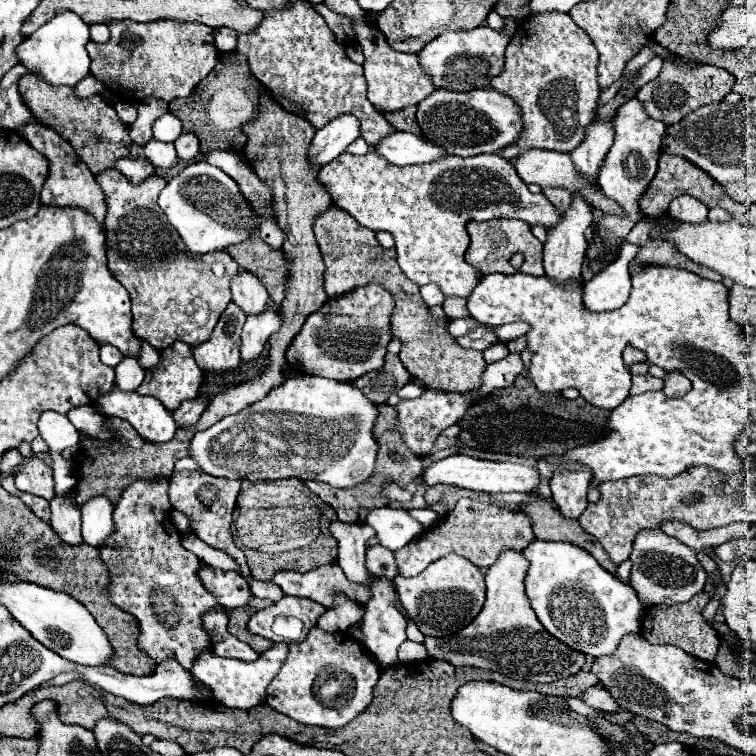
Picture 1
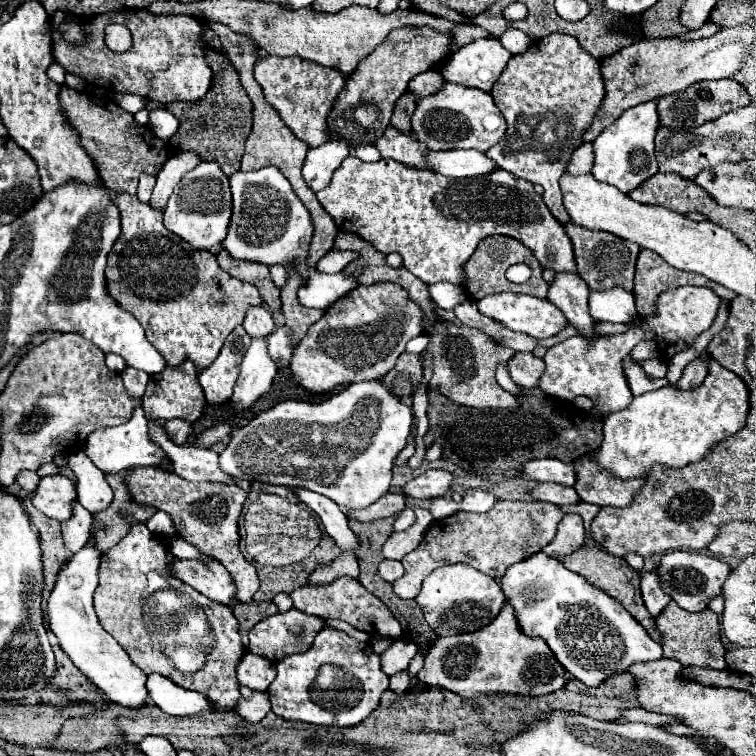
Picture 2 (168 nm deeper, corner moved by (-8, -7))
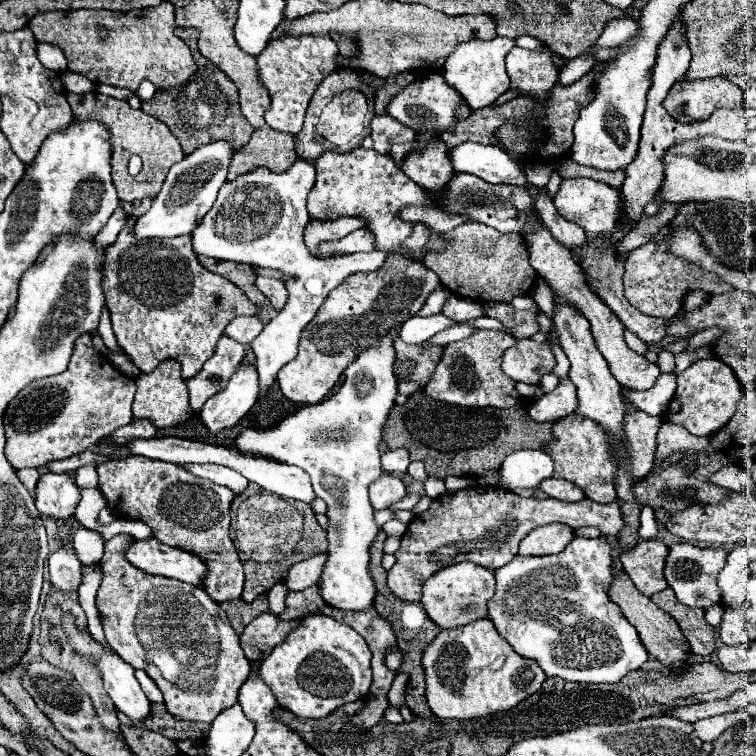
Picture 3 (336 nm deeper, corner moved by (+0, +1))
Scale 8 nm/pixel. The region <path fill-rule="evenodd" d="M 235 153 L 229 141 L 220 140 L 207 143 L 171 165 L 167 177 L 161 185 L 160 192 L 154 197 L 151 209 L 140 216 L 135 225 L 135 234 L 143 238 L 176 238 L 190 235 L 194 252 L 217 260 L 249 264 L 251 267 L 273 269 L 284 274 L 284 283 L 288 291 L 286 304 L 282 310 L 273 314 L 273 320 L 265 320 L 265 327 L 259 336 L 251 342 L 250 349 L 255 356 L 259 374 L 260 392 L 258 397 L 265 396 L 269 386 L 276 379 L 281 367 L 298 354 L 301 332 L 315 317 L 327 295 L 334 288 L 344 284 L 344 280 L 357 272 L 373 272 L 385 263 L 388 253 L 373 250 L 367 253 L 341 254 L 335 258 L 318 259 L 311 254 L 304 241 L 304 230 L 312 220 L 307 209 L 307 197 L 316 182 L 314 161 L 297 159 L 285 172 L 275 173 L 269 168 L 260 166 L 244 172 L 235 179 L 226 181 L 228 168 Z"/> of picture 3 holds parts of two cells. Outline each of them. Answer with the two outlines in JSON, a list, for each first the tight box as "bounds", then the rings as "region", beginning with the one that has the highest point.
[{"bounds":[135,140,234,238],"region":[[[220,140],[200,146],[180,162],[171,165],[151,209],[138,218],[135,234],[143,238],[176,238],[192,234],[216,202],[234,153],[234,146],[229,141]]]},{"bounds":[190,157,388,398],"region":[[[300,157],[282,173],[263,166],[251,169],[221,185],[211,211],[190,234],[194,252],[198,255],[273,269],[284,274],[288,291],[286,304],[273,314],[273,320],[265,320],[265,327],[250,345],[259,374],[259,398],[265,396],[280,368],[297,357],[301,332],[315,317],[327,295],[344,284],[351,274],[381,268],[388,256],[388,253],[376,249],[367,253],[336,255],[330,259],[318,259],[311,254],[305,245],[304,230],[312,220],[306,205],[315,182],[314,161]]]}]

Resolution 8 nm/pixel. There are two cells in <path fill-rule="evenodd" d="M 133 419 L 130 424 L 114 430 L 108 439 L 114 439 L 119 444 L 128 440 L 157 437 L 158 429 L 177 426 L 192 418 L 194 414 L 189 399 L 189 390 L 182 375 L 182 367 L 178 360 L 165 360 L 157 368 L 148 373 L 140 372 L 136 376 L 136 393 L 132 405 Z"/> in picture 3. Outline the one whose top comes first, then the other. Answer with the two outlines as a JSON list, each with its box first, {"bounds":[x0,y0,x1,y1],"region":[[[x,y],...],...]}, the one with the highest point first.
[{"bounds":[132,360,194,429],"region":[[[165,360],[157,368],[148,373],[140,372],[136,376],[136,393],[132,405],[133,419],[147,418],[158,429],[177,426],[192,418],[194,414],[189,399],[189,390],[182,375],[182,367],[178,360]]]},{"bounds":[108,418,158,444],"region":[[[141,418],[134,419],[130,424],[126,424],[126,426],[114,430],[108,435],[108,439],[114,439],[114,441],[118,441],[119,444],[126,444],[128,440],[157,437],[157,433],[158,427],[153,424],[151,420]]]}]

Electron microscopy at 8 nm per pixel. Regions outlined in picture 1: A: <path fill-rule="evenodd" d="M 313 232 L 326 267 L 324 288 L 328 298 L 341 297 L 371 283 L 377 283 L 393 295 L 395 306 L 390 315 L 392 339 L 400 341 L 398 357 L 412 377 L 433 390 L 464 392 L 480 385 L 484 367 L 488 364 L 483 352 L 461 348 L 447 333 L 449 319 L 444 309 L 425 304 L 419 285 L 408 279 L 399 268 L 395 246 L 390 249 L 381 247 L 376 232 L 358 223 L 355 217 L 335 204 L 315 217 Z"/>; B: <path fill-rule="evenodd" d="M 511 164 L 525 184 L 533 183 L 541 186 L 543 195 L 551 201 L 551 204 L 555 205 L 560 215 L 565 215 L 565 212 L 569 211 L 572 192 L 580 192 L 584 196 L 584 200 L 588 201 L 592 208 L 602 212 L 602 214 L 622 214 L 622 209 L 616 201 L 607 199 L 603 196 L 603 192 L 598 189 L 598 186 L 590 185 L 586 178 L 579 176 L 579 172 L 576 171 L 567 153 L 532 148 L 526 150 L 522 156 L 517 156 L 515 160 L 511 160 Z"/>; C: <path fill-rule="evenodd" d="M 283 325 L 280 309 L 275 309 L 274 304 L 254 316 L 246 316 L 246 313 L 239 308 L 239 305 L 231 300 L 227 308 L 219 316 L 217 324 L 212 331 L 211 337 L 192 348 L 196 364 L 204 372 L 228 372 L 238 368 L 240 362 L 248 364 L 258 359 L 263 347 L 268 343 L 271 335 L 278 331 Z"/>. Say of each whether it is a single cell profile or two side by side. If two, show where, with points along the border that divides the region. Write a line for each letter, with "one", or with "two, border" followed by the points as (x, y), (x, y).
A: one
B: two, border (542, 188), (556, 185), (566, 188), (571, 192)
C: two, border (246, 316), (240, 333), (239, 356), (241, 361)

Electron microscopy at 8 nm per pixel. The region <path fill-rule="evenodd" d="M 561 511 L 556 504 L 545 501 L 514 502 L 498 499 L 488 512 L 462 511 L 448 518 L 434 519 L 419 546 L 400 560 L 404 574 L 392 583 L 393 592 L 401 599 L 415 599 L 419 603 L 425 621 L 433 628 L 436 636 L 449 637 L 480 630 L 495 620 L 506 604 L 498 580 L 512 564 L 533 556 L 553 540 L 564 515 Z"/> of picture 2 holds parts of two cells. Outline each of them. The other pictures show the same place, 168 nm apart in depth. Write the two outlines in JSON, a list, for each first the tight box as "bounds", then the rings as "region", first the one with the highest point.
[{"bounds":[392,499,564,600],"region":[[[498,499],[488,512],[462,511],[448,518],[434,519],[419,546],[400,560],[404,574],[392,583],[393,592],[401,599],[414,600],[423,580],[435,569],[449,564],[466,564],[499,580],[512,564],[533,556],[553,540],[564,515],[561,511],[556,504],[545,501]]]},{"bounds":[417,564,506,637],"region":[[[449,564],[437,568],[422,582],[417,598],[425,621],[436,636],[449,637],[471,633],[489,625],[506,604],[498,580],[466,564]]]}]

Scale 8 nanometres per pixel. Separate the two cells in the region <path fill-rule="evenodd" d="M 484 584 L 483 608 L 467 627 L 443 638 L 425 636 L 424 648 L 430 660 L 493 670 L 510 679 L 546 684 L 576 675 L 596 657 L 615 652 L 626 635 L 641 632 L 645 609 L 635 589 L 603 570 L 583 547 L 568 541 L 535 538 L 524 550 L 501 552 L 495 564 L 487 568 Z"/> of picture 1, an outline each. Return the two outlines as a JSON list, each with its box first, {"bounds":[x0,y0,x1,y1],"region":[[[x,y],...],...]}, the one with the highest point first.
[{"bounds":[523,538,645,662],"region":[[[535,538],[523,554],[529,562],[524,586],[540,623],[559,641],[584,653],[590,662],[615,652],[626,635],[641,632],[645,609],[639,602],[638,593],[603,570],[583,547],[568,541]]]},{"bounds":[424,550,590,684],"region":[[[523,550],[501,552],[495,564],[484,574],[486,596],[481,612],[454,635],[443,638],[425,636],[424,648],[428,651],[428,658],[455,666],[493,670],[510,679],[544,684],[571,677],[589,667],[590,661],[584,653],[559,641],[540,623],[524,586],[528,566]]]}]

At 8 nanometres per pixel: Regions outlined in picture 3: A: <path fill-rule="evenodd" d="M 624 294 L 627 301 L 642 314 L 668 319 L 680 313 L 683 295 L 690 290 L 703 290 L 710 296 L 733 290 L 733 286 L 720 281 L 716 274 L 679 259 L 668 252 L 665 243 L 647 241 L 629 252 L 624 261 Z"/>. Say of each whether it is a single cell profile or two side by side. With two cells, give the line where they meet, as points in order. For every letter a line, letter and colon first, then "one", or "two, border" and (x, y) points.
A: one

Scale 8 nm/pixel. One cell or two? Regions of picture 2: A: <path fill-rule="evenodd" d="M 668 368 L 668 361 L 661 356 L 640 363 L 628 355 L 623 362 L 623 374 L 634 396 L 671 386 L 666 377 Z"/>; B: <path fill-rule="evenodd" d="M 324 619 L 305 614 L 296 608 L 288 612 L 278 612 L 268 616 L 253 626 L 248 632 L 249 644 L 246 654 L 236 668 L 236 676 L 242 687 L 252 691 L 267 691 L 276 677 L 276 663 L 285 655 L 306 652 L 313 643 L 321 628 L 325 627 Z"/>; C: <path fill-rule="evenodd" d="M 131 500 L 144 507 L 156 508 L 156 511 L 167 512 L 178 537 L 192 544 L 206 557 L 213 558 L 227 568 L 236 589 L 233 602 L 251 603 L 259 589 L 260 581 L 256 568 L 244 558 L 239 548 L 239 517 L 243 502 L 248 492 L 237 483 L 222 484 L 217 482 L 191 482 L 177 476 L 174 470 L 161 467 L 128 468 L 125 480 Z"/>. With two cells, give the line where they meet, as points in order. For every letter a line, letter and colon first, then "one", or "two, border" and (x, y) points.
A: two, border (641, 363), (642, 369), (649, 375), (665, 377)
B: two, border (247, 651), (255, 657), (265, 658), (275, 663)
C: one

